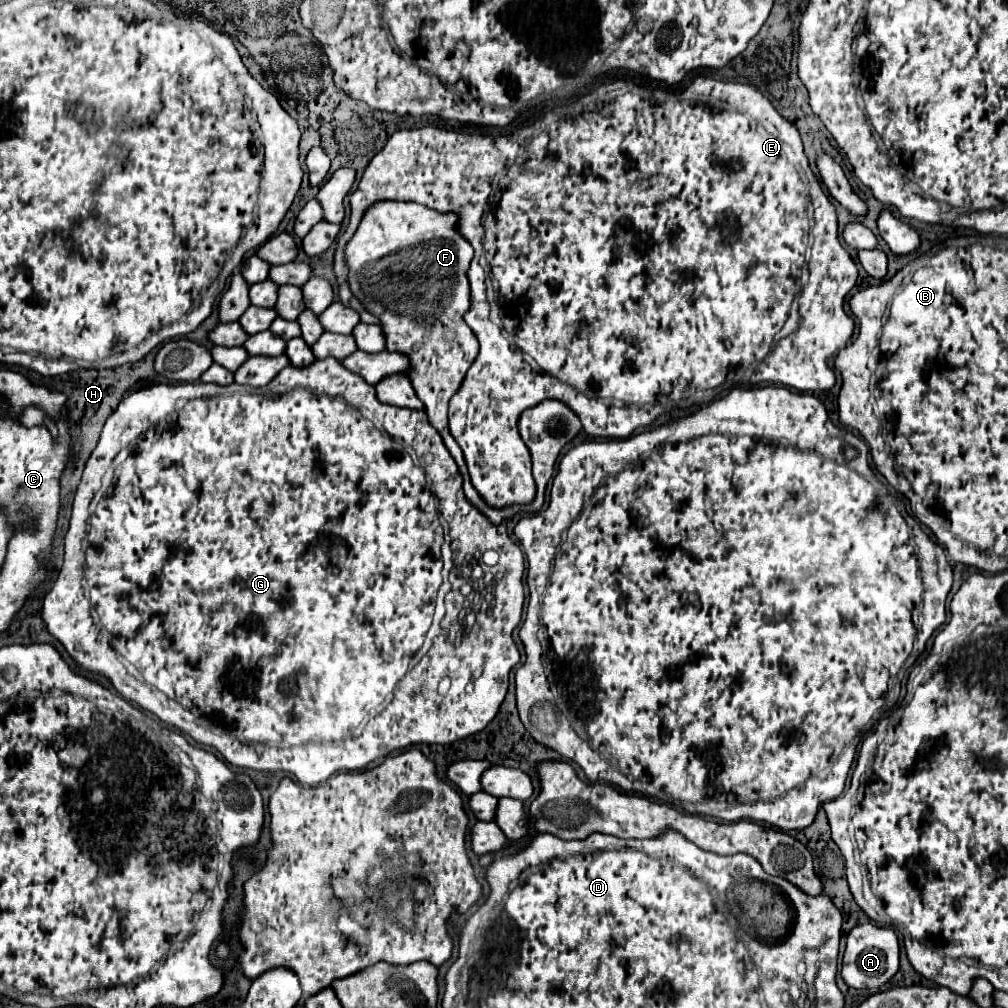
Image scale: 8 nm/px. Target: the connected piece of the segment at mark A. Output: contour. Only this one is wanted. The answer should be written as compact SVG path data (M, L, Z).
M871 922L855 926L847 934L847 948L843 954L841 976L851 988L867 988L875 990L891 980L891 976L899 970L899 942L891 928L881 928Z

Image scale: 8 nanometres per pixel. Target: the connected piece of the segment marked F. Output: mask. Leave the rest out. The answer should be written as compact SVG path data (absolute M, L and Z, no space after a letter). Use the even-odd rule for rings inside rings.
M381 200L379 204L371 204L363 220L359 222L359 228L355 236L347 242L345 246L345 264L349 268L349 288L353 296L359 298L359 302L365 306L367 312L379 318L379 324L383 328L385 336L385 348L389 352L403 352L405 356L411 356L411 372L407 372L419 400L425 404L425 412L429 416L429 422L433 428L439 430L447 450L455 458L459 472L463 476L463 490L467 500L483 512L491 524L499 526L503 520L511 520L513 516L525 512L523 506L509 506L501 510L489 508L481 496L475 492L469 480L469 472L463 460L463 452L459 444L453 440L449 434L447 426L447 402L449 398L459 390L469 366L479 354L479 344L473 334L473 330L465 324L463 314L469 310L469 300L471 300L471 290L467 284L467 268L473 260L473 248L471 244L461 236L459 228L455 228L459 216L449 212L441 214L435 210L429 210L421 204L415 202L391 202L391 200Z

